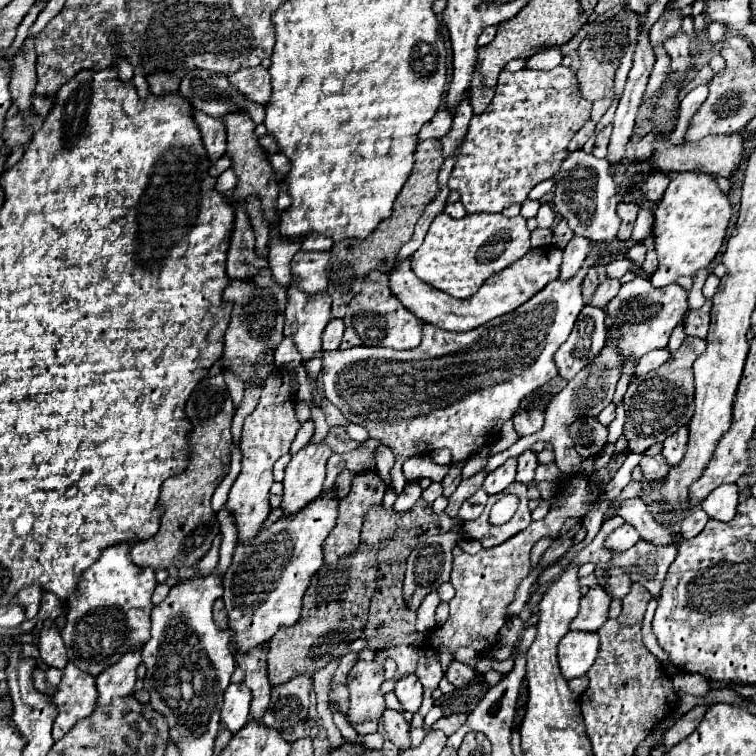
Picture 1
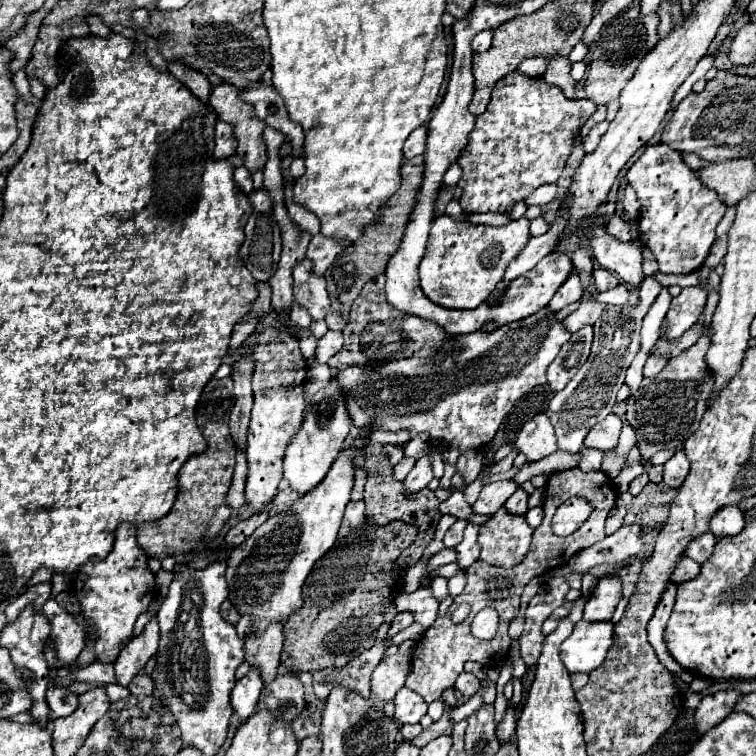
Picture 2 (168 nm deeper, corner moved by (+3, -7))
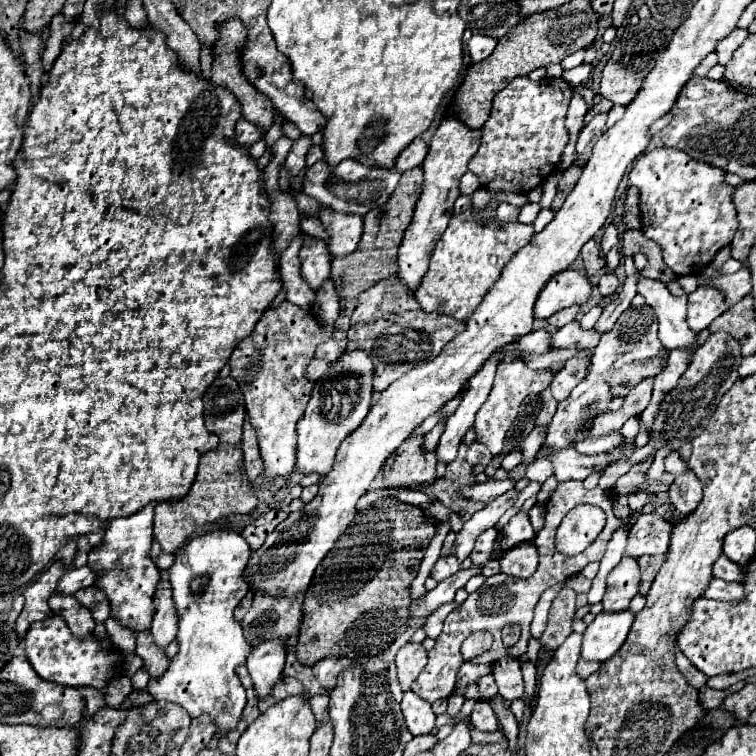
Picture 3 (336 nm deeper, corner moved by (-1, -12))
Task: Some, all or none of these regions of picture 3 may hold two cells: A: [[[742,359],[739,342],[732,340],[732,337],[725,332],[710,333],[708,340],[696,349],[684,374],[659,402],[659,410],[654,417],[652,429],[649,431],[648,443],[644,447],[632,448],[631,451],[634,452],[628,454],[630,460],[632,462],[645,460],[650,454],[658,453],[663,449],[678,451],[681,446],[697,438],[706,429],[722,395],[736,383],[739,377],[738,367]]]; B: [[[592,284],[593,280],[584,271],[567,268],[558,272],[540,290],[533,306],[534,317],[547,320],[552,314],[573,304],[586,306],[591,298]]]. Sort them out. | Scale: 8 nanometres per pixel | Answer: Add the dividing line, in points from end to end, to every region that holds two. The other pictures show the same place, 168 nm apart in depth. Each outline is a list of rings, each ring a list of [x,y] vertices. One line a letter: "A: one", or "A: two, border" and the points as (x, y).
A: one
B: one

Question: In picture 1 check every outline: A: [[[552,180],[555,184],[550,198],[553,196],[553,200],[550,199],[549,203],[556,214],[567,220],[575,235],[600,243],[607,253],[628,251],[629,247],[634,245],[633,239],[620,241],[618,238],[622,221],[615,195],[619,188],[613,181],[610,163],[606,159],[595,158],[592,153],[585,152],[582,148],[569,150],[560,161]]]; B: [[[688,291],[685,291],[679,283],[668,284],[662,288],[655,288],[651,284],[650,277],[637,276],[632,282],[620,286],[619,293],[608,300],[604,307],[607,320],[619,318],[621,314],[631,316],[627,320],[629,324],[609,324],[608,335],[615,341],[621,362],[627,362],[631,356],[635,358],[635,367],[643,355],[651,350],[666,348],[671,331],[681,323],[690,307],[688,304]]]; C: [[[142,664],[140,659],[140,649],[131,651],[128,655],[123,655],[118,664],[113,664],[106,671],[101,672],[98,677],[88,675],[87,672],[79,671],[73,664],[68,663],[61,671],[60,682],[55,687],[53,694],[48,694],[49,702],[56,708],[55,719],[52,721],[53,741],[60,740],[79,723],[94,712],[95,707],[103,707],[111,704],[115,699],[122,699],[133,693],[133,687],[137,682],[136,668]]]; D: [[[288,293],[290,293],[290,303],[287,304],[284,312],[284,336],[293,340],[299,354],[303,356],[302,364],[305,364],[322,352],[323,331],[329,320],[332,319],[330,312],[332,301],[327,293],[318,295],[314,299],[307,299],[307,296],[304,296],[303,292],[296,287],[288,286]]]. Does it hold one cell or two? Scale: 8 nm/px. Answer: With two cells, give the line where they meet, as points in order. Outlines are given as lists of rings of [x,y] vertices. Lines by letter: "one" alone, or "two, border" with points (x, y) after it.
A: one
B: one
C: two, border (96, 677), (95, 692), (96, 706)
D: one

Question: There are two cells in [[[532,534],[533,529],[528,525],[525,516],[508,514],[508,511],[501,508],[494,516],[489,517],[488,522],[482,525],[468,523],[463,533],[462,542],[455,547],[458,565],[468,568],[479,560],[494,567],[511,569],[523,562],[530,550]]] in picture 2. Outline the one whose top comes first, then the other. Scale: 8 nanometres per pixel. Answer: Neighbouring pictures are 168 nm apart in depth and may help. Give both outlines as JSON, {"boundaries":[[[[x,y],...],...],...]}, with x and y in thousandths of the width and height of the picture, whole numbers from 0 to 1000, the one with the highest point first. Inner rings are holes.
{"boundaries":[[[[667,672],[660,673],[635,696],[634,742],[665,753],[684,749],[701,728],[704,706],[705,700],[694,683],[672,680]]],[[[619,692],[612,705],[611,717],[602,724],[606,737],[606,747],[612,751],[622,750],[634,741],[636,724],[632,714],[634,700],[636,694],[630,692]]]]}

